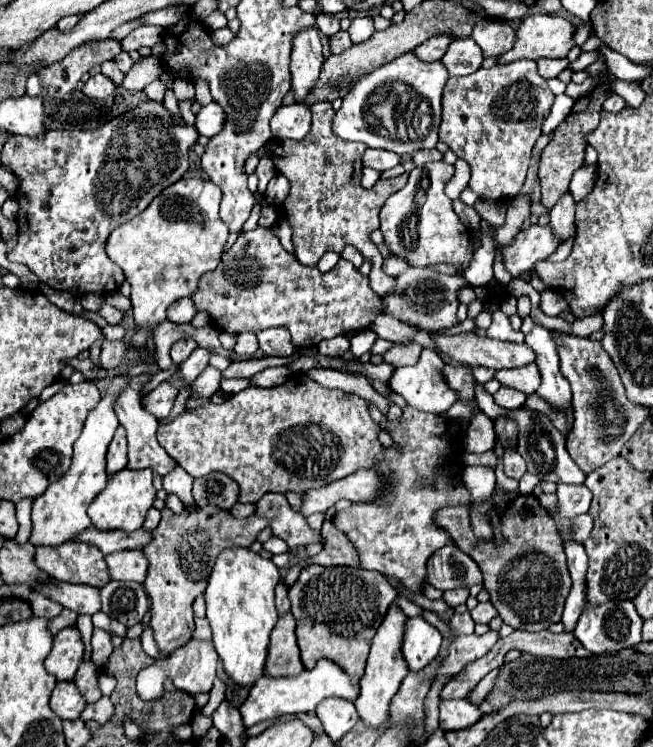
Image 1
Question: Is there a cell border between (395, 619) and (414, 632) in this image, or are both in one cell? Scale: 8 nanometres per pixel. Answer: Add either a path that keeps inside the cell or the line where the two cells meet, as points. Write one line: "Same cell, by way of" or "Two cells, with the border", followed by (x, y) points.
Two cells, with the border (410, 618), (407, 621), (405, 627), (402, 646), (402, 652), (405, 661), (407, 661), (408, 670), (410, 672)

